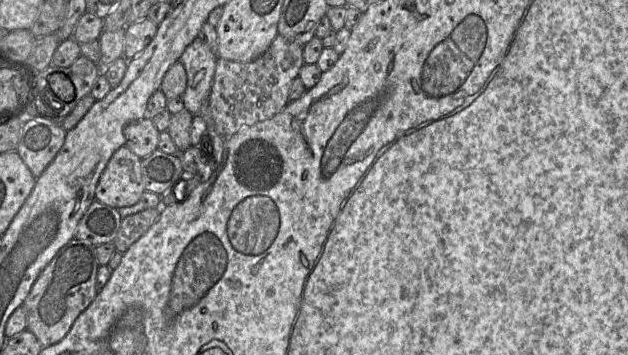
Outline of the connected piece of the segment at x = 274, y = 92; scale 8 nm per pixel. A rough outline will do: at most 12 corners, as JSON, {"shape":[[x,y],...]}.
{"shape":[[303,47],[217,58],[209,112],[224,139],[289,103]]}

